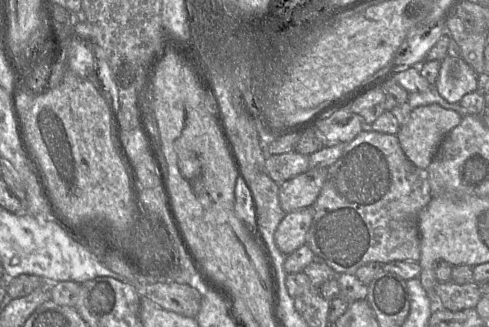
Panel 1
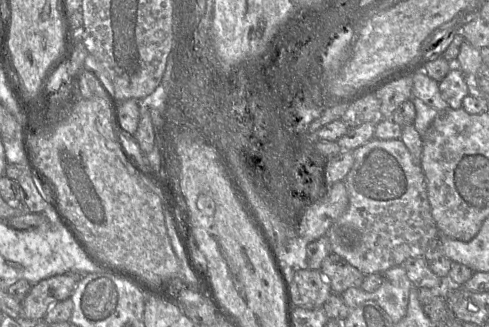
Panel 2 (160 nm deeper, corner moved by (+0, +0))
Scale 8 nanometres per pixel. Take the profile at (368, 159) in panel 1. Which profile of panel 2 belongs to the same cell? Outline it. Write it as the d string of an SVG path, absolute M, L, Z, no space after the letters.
M373 138L353 152L354 163L344 179L348 207L332 224L326 235L331 253L357 268L364 275L384 273L401 266L408 258L424 257L430 243L439 237L439 230L431 213L424 172L416 164L401 139Z

